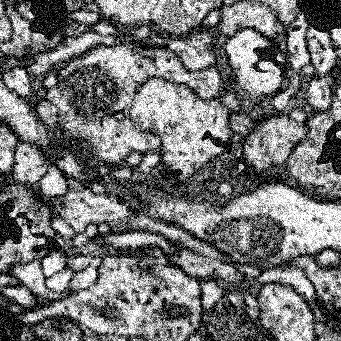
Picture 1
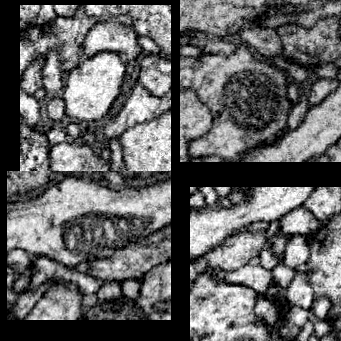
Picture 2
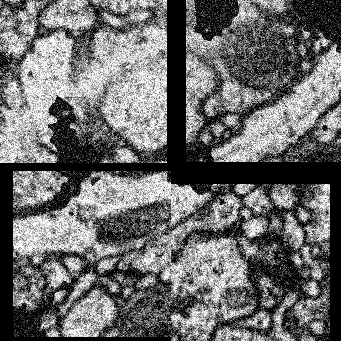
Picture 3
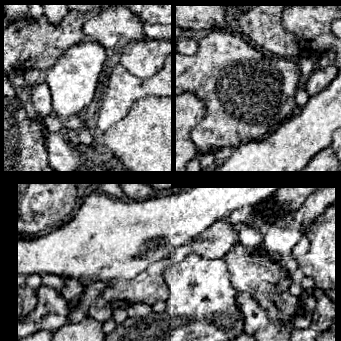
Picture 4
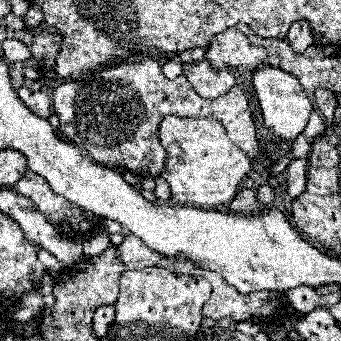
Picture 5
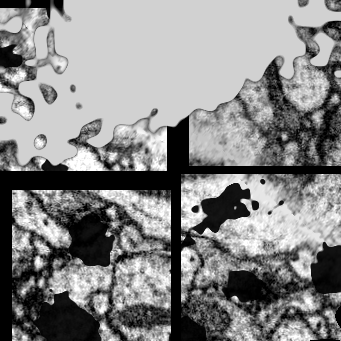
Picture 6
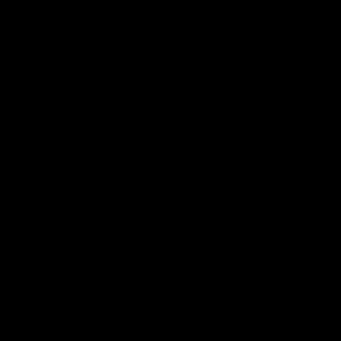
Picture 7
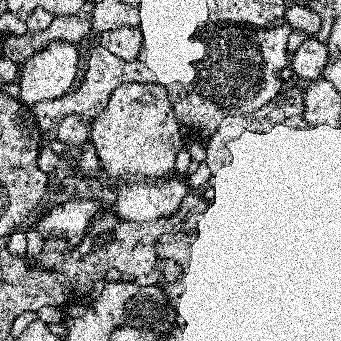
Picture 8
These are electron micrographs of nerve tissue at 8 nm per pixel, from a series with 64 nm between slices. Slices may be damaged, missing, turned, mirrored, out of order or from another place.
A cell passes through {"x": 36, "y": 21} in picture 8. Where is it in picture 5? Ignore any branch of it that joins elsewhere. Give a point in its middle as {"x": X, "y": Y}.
{"x": 299, "y": 37}

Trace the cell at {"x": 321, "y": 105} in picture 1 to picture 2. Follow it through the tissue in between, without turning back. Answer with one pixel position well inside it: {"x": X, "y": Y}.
{"x": 25, "y": 105}

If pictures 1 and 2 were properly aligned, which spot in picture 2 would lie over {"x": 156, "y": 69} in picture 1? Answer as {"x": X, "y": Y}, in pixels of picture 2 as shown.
{"x": 188, "y": 77}

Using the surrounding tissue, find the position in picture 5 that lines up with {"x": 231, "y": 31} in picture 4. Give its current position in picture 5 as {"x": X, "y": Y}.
{"x": 124, "y": 53}

